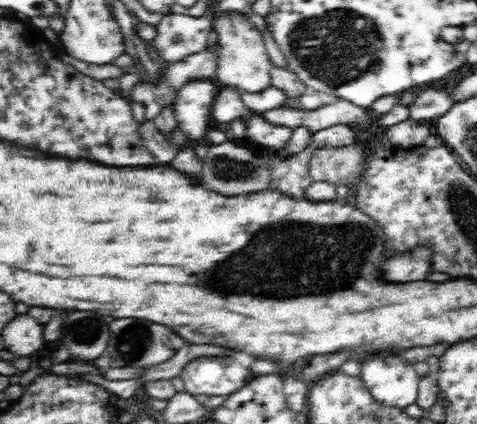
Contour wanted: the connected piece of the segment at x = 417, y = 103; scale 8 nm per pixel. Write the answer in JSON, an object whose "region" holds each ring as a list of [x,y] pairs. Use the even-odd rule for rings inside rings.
{"region":[[[426,90],[420,92],[412,98],[408,104],[410,118],[414,120],[434,120],[444,116],[450,108],[454,106],[454,100],[450,100],[450,92],[436,92],[436,90]]]}

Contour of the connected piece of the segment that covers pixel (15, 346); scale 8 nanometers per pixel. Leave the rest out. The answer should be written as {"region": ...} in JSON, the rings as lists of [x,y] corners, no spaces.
{"region":[[[28,314],[16,316],[10,324],[6,324],[2,330],[2,338],[4,348],[16,358],[30,358],[46,342],[44,326],[40,326]]]}

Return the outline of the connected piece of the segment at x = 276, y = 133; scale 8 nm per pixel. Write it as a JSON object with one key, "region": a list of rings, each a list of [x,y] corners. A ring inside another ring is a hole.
{"region":[[[254,114],[248,122],[248,140],[270,148],[270,150],[282,150],[286,148],[288,140],[292,138],[292,130],[288,126],[274,126],[268,124],[264,118],[260,118],[258,114]]]}

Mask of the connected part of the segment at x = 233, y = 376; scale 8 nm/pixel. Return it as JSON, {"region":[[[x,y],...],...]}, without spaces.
{"region":[[[200,358],[190,362],[180,378],[186,386],[186,392],[196,396],[230,396],[232,392],[246,386],[254,374],[250,368],[244,368],[234,358]]]}

